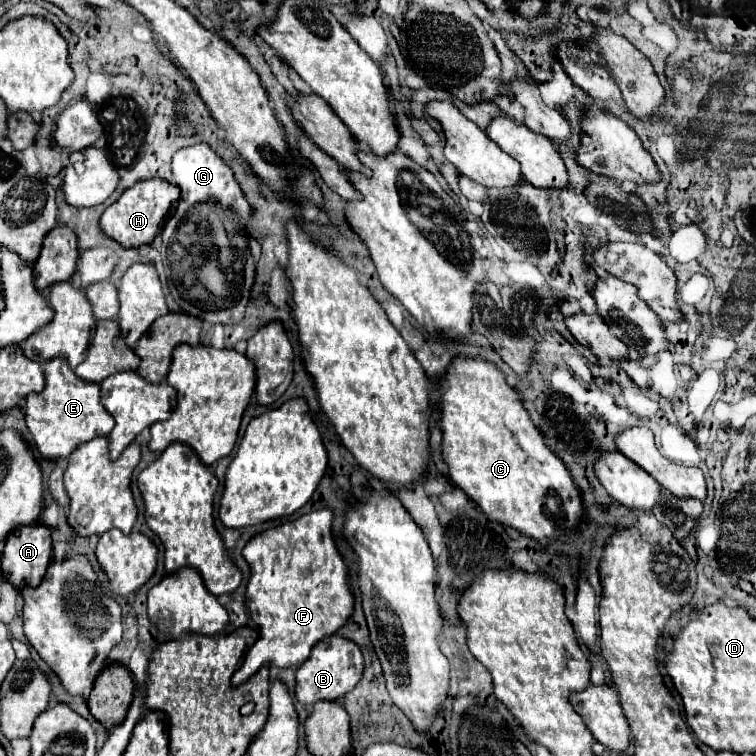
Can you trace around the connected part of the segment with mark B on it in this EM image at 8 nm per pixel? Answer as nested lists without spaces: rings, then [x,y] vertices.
[[[337,633],[321,639],[313,647],[311,657],[297,671],[297,689],[295,689],[297,701],[303,705],[313,705],[317,701],[335,701],[337,697],[355,689],[355,685],[363,677],[363,665],[365,661],[361,647],[355,641],[345,639]]]

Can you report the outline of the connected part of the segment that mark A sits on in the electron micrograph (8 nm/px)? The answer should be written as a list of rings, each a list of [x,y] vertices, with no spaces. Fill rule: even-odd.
[[[35,523],[15,529],[7,537],[1,557],[7,581],[15,587],[23,583],[39,585],[51,563],[51,551],[53,539],[49,527]]]

